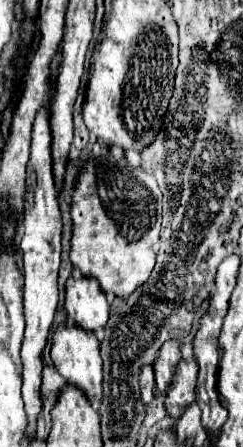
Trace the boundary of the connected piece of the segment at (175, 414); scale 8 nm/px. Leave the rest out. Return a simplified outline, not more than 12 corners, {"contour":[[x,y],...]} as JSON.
{"contour":[[181,360],[165,396],[167,416],[195,402],[197,364]]}

